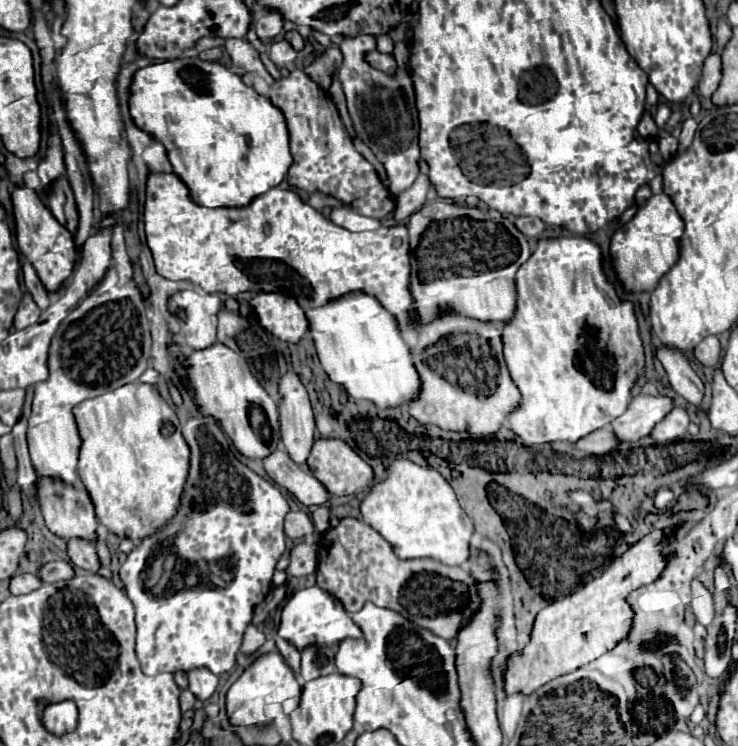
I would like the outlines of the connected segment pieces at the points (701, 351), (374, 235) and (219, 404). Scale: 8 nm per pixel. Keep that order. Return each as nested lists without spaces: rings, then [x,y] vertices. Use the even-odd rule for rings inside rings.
[[[708,335],[706,339],[702,339],[698,343],[698,347],[694,349],[694,355],[706,367],[714,367],[718,363],[718,359],[720,359],[720,341],[718,341],[718,337]]]
[[[150,173],[144,205],[144,223],[146,241],[154,255],[156,271],[166,279],[188,279],[190,283],[202,287],[206,293],[238,295],[244,291],[280,291],[282,295],[294,297],[304,311],[324,307],[330,301],[336,301],[348,293],[362,291],[374,295],[382,303],[382,307],[386,307],[396,317],[402,331],[416,325],[414,297],[410,291],[409,236],[404,225],[352,233],[344,227],[334,225],[320,211],[304,203],[298,193],[280,187],[266,191],[266,195],[260,195],[258,199],[254,199],[254,203],[240,209],[208,209],[196,205],[190,199],[186,185],[174,173]]]
[[[216,343],[214,347],[208,347],[206,351],[192,351],[186,359],[186,367],[190,367],[190,383],[194,383],[194,395],[196,395],[196,403],[200,407],[200,411],[216,417],[216,421],[222,425],[224,433],[232,439],[234,447],[244,457],[264,459],[276,451],[276,447],[280,443],[280,423],[278,423],[276,403],[270,399],[270,395],[264,391],[264,387],[250,373],[248,363],[240,353],[228,349],[222,343]],[[252,405],[260,407],[266,413],[268,425],[272,429],[270,439],[266,439],[266,441],[250,425],[250,407]]]

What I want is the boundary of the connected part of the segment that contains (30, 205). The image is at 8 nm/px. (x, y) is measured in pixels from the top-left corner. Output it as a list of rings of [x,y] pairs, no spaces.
[[[16,187],[12,193],[14,201],[14,217],[16,217],[16,241],[20,253],[34,265],[40,281],[44,283],[48,293],[58,293],[68,277],[74,273],[76,265],[76,243],[70,231],[62,227],[54,215],[50,215],[50,209],[42,203],[38,193],[28,187]]]

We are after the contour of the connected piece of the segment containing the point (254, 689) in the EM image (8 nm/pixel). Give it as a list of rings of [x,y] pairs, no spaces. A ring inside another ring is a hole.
[[[272,651],[272,653],[260,655],[236,679],[236,683],[228,689],[226,713],[228,713],[230,721],[232,721],[232,725],[268,725],[270,723],[270,717],[266,713],[268,705],[276,703],[288,715],[298,707],[300,695],[302,695],[302,685],[298,683],[294,671],[290,669],[290,665],[282,659],[282,655],[278,651]]]

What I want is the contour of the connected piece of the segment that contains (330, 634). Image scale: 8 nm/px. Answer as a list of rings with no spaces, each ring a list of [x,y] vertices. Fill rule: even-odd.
[[[308,587],[308,589],[296,591],[288,599],[288,603],[282,609],[278,635],[290,641],[298,651],[302,651],[308,645],[338,645],[348,637],[354,637],[354,639],[364,637],[362,629],[354,623],[354,619],[348,615],[344,605],[334,595],[330,595],[320,587]]]

